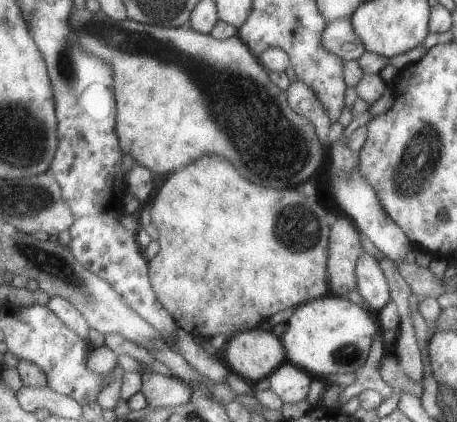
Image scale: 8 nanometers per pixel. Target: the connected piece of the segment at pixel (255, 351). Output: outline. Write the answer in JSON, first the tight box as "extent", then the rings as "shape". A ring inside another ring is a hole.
{"extent":[222,327,288,384],"shape":[[[260,327],[232,335],[222,350],[231,372],[254,384],[288,361],[281,338]]]}

